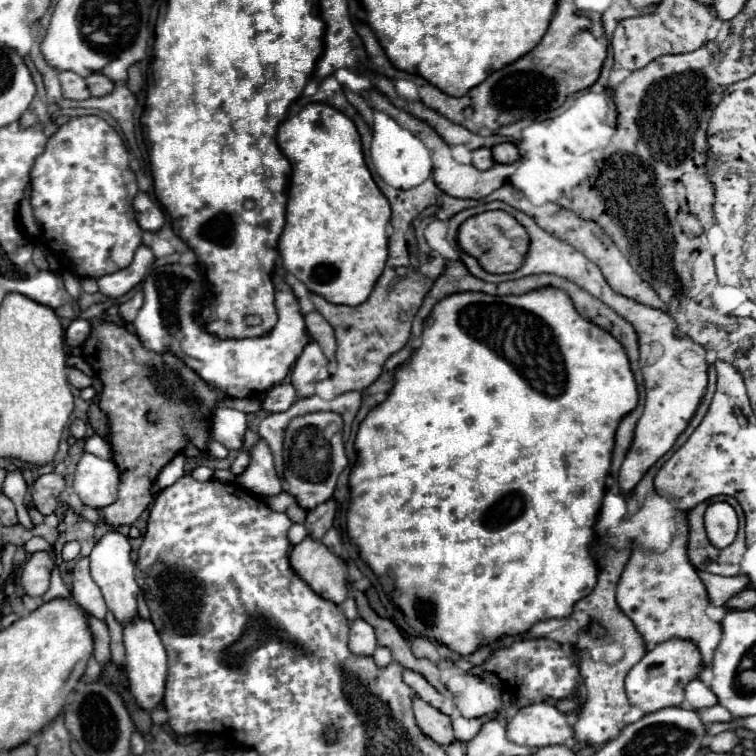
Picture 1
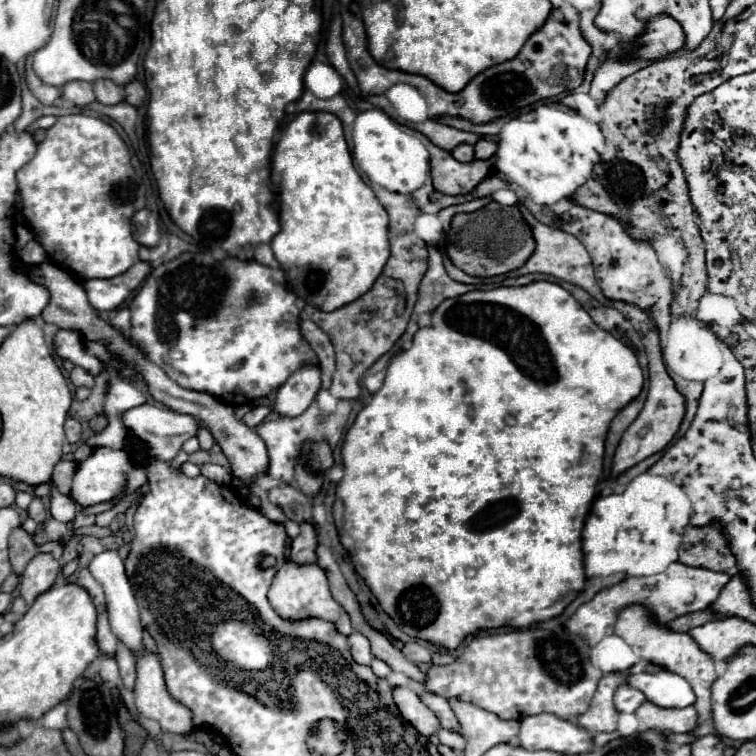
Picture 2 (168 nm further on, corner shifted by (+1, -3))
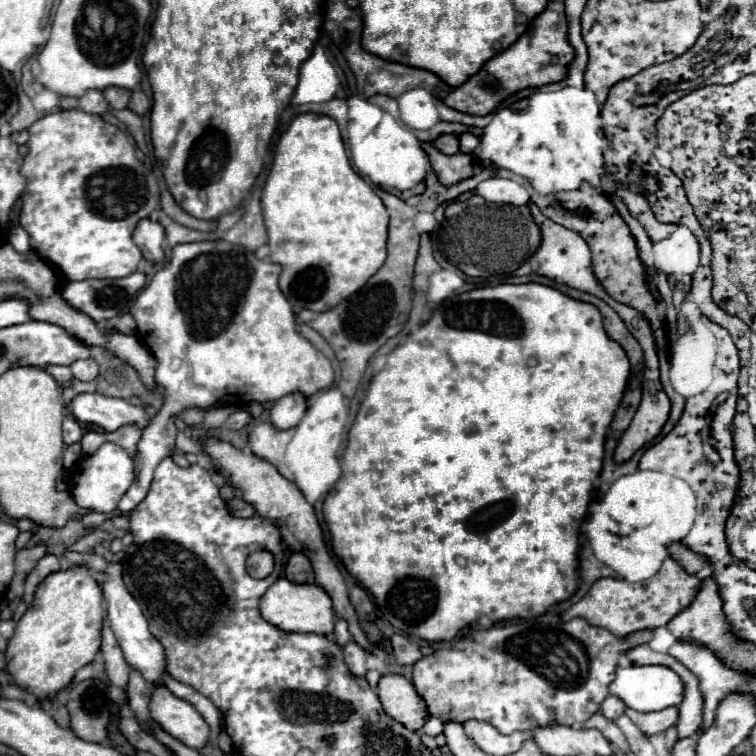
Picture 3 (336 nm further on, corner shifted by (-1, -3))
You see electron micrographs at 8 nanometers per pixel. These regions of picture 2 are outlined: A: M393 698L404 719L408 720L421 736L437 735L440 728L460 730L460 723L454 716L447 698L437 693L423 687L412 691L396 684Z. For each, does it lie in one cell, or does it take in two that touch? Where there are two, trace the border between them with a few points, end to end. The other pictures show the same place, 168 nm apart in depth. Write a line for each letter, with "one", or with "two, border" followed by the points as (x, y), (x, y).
A: two, border (418, 689), (417, 694), (419, 698), (431, 710), (441, 727)

